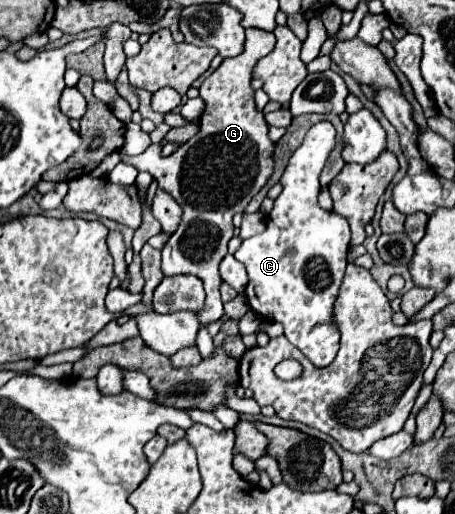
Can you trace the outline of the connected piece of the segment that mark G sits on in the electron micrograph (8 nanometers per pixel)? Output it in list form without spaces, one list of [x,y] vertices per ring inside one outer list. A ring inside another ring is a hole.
[[[256,27],[246,29],[244,51],[238,57],[224,59],[200,85],[200,95],[206,103],[200,117],[200,131],[176,153],[162,155],[160,143],[152,143],[140,155],[120,155],[122,161],[138,171],[148,171],[158,181],[158,189],[170,193],[184,211],[178,229],[162,249],[162,273],[192,273],[204,281],[208,303],[204,311],[198,313],[200,323],[212,323],[224,317],[218,265],[226,257],[226,245],[234,235],[232,217],[236,211],[246,209],[250,199],[264,187],[274,167],[274,143],[268,139],[264,113],[256,109],[254,89],[250,87],[256,61],[268,55],[274,49],[274,43],[274,33]],[[208,205],[222,205],[222,209],[212,209]]]

